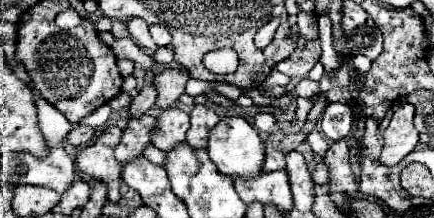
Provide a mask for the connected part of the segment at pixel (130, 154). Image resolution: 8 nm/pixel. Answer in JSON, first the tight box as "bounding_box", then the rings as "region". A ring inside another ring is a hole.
{"bounding_box":[114,114,156,162],"region":[[[146,114],[144,118],[130,118],[128,128],[122,134],[120,144],[114,148],[116,160],[128,162],[132,158],[144,156],[144,148],[152,140],[152,126],[156,126],[156,116]]]}

